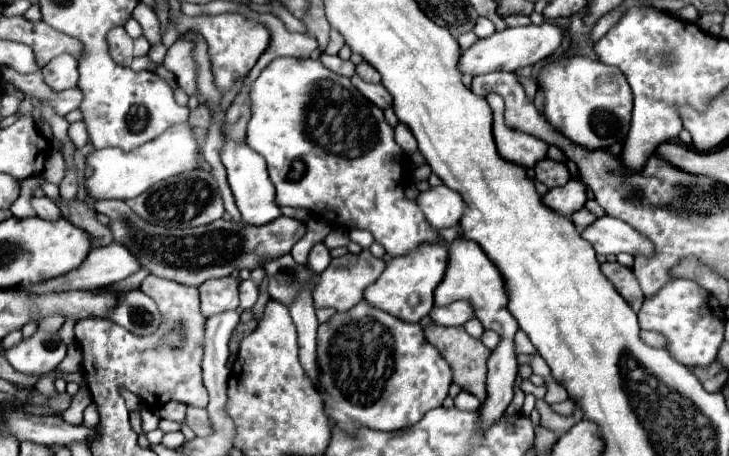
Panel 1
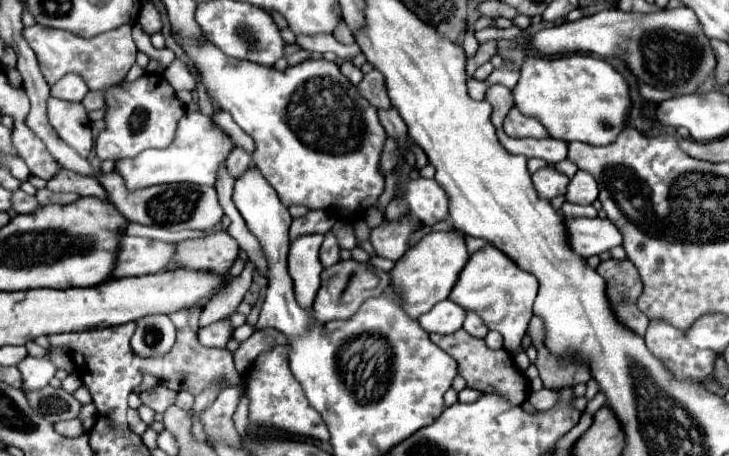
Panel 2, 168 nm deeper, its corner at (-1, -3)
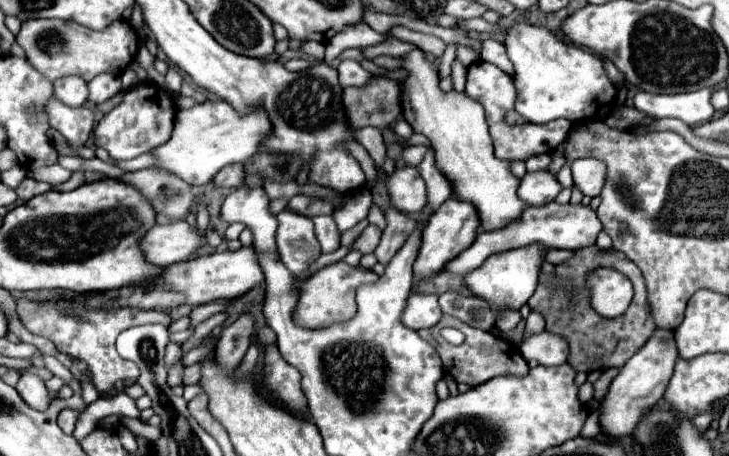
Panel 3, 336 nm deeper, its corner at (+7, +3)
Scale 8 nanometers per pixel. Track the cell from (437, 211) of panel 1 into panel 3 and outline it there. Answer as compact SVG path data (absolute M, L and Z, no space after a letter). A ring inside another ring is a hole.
M400 167L386 175L386 191L390 203L404 213L416 213L426 207L426 185L416 167Z

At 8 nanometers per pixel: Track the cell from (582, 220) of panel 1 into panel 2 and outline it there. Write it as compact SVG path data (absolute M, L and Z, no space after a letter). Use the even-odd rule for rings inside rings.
M568 201L562 205L562 213L568 219L574 219L574 217L596 217L596 209L592 205L574 205L574 203L568 203Z

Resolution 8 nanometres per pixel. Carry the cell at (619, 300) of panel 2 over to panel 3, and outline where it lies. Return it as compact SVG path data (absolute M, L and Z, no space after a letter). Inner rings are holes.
M596 245L578 249L568 261L556 265L554 275L562 281L562 287L554 289L552 285L538 285L528 305L532 307L532 311L538 311L544 315L546 331L558 333L568 339L570 343L568 363L576 371L590 373L596 369L622 367L656 331L654 319L650 319L650 307L646 307L646 283L642 279L642 271L638 271L638 267L634 267L634 263L630 263L620 251L614 251L614 249L604 251L604 249L598 249ZM596 267L614 267L624 275L628 275L634 285L634 301L630 303L628 311L616 319L600 317L598 313L594 313L594 309L586 299L584 279L586 279L586 273Z

